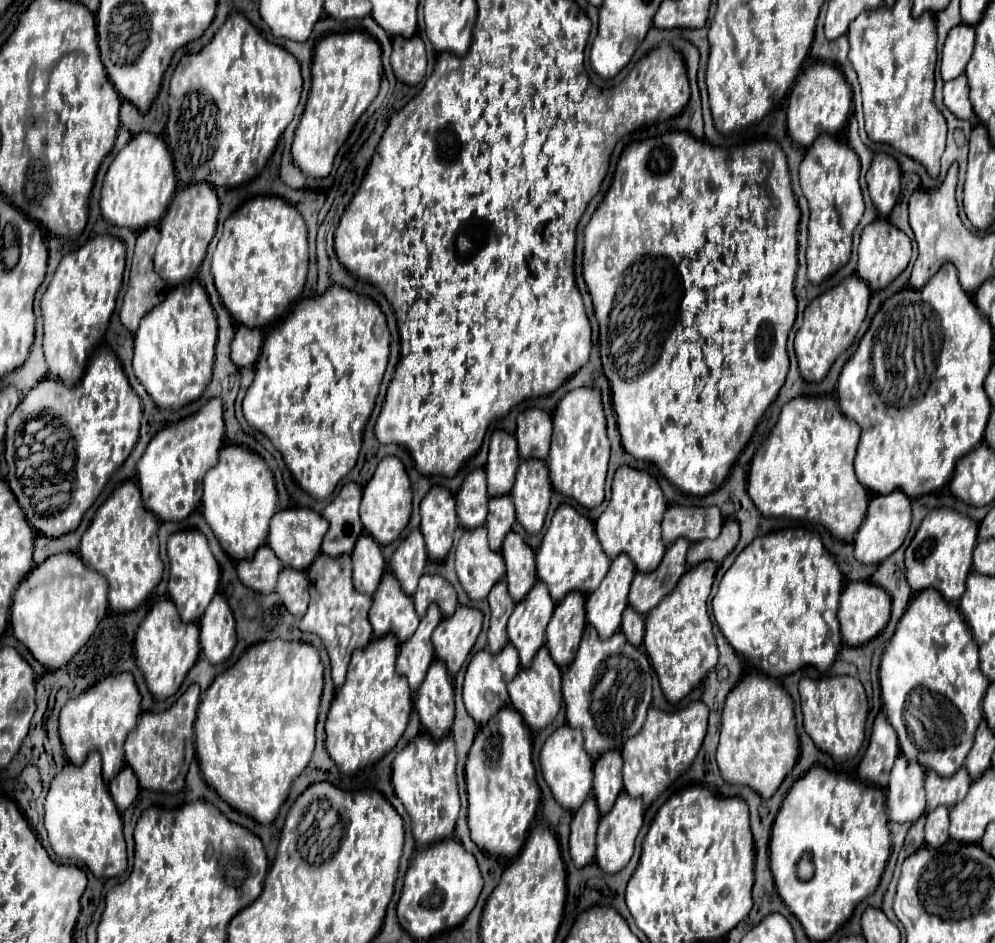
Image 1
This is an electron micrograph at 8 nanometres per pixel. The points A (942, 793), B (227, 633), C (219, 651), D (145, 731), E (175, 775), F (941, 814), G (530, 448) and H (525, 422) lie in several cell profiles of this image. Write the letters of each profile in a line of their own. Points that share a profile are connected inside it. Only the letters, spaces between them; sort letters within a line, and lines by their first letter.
A
B C
D E
F
G H

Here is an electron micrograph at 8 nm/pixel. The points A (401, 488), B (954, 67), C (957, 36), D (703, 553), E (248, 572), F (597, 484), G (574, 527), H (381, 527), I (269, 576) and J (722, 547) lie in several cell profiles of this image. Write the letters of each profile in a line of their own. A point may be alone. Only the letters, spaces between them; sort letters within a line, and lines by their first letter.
A H
B C
D J
E I
F
G

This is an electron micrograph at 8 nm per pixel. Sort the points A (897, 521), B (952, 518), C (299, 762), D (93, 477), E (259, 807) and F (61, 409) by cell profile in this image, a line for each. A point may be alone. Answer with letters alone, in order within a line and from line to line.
A
B
C E
D F

